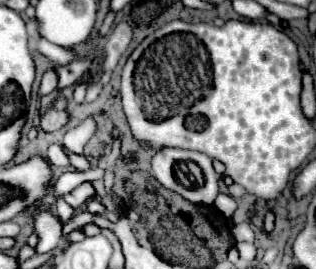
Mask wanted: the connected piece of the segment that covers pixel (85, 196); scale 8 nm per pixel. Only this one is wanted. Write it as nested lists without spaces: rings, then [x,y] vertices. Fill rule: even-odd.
[[[85,182],[85,184],[81,184],[77,190],[73,190],[71,194],[67,194],[65,200],[67,200],[69,204],[77,204],[77,202],[87,202],[87,200],[91,200],[93,196],[95,196],[93,186],[91,186],[89,182]]]

